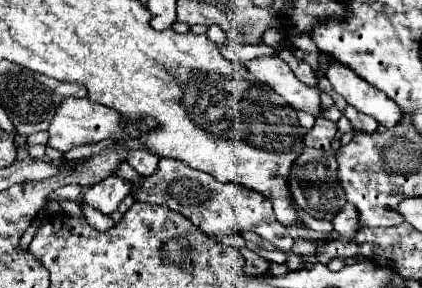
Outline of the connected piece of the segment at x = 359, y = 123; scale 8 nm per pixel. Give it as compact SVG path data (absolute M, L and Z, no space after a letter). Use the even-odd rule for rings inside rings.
M346 106L344 116L352 122L352 126L354 126L356 130L364 130L364 132L368 130L368 132L372 132L372 130L376 130L376 126L378 126L378 122L376 122L372 116L358 112L354 106Z

